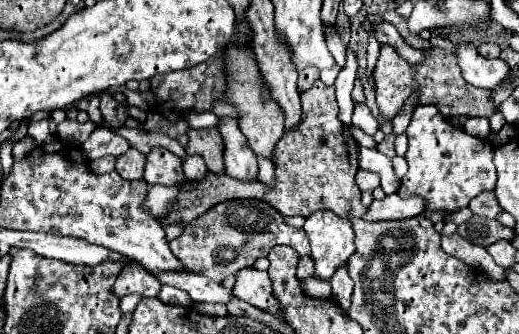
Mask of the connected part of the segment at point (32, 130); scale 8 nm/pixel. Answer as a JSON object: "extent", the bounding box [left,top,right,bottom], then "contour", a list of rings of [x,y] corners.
{"extent":[28,120,52,144],"contour":[[[46,120],[32,122],[28,126],[28,136],[34,138],[38,144],[50,144],[52,142],[52,134],[48,132],[48,122]]]}

